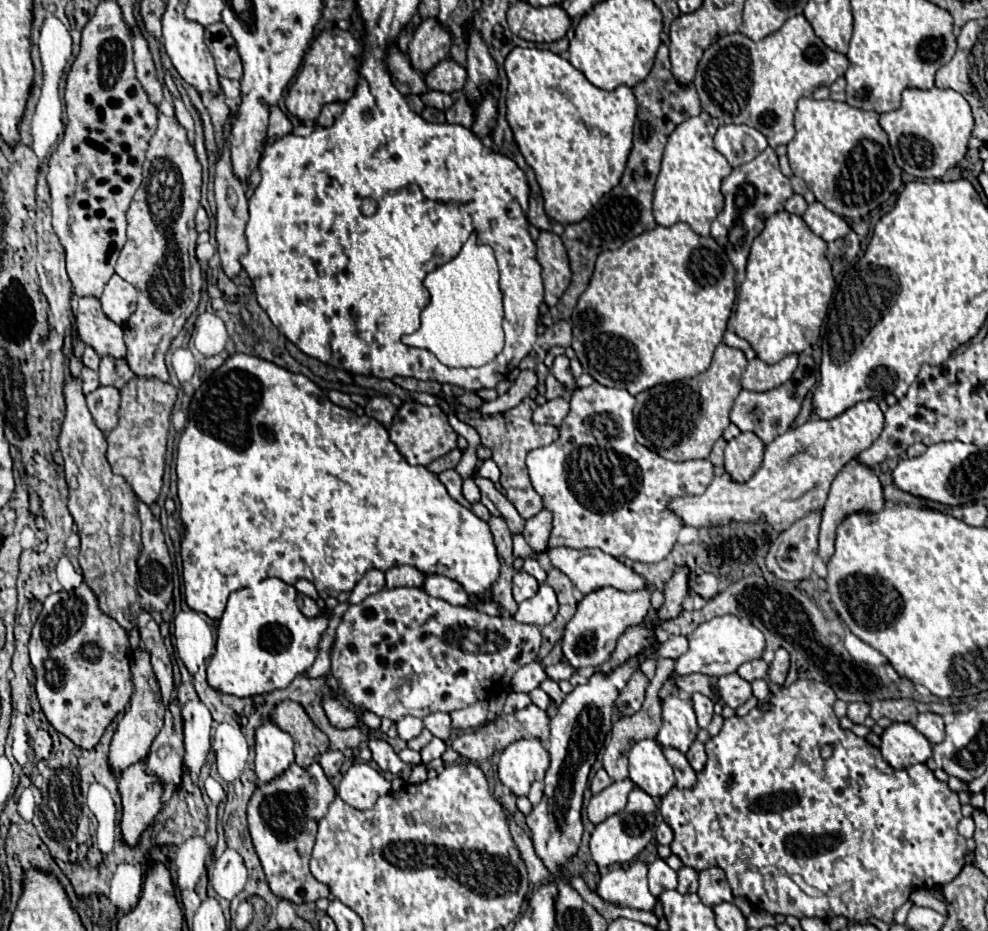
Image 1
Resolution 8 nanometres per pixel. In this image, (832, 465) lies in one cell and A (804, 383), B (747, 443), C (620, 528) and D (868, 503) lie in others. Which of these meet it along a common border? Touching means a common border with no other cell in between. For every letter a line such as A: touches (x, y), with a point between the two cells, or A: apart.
A: touches (778, 435)
B: touches (751, 474)
C: touches (686, 495)
D: touches (833, 480)

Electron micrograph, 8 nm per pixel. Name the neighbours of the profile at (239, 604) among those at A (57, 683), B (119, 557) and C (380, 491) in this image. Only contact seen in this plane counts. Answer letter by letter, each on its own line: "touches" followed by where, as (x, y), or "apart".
A: apart
B: apart
C: touches (253, 587)

